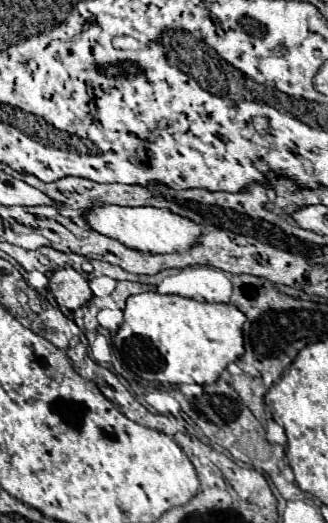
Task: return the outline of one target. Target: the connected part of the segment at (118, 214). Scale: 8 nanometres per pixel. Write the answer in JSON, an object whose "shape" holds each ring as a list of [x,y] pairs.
{"shape":[[[100,206],[92,212],[88,212],[88,224],[110,238],[120,240],[128,248],[138,248],[144,252],[154,252],[154,254],[170,254],[170,252],[180,252],[190,248],[190,244],[196,242],[200,236],[198,224],[192,220],[186,220],[184,216],[172,214],[170,210],[158,210],[158,208],[122,208],[122,206]]]}

